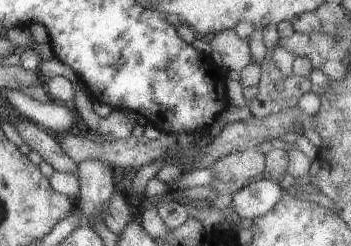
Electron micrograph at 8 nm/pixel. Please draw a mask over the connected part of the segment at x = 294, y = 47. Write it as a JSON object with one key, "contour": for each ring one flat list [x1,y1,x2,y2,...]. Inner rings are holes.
{"contour":[[291,34,287,38,279,38,276,47,284,48,295,56,307,58,311,68,319,68,327,58,327,48,333,46,333,37,327,35,313,34,313,36,303,36,299,40,299,34]]}

